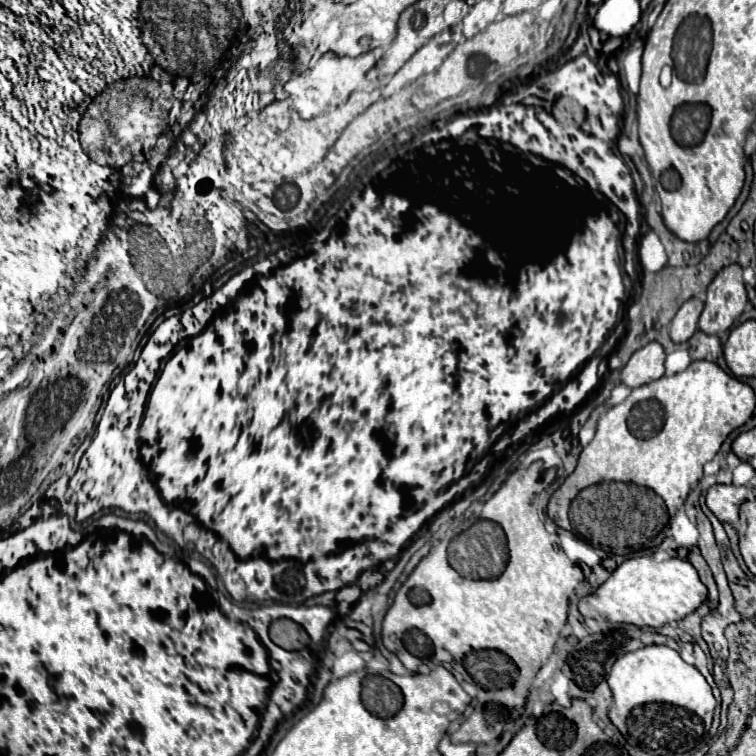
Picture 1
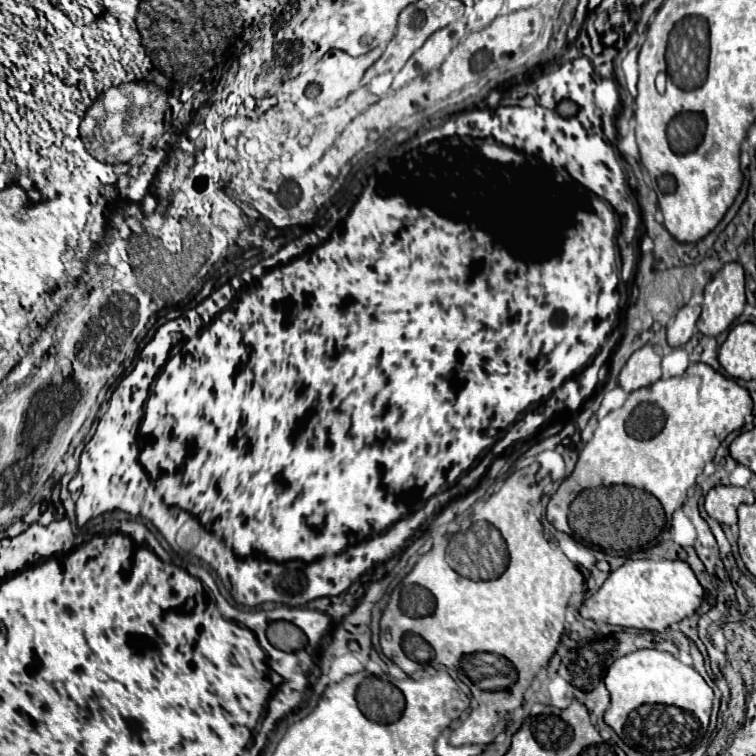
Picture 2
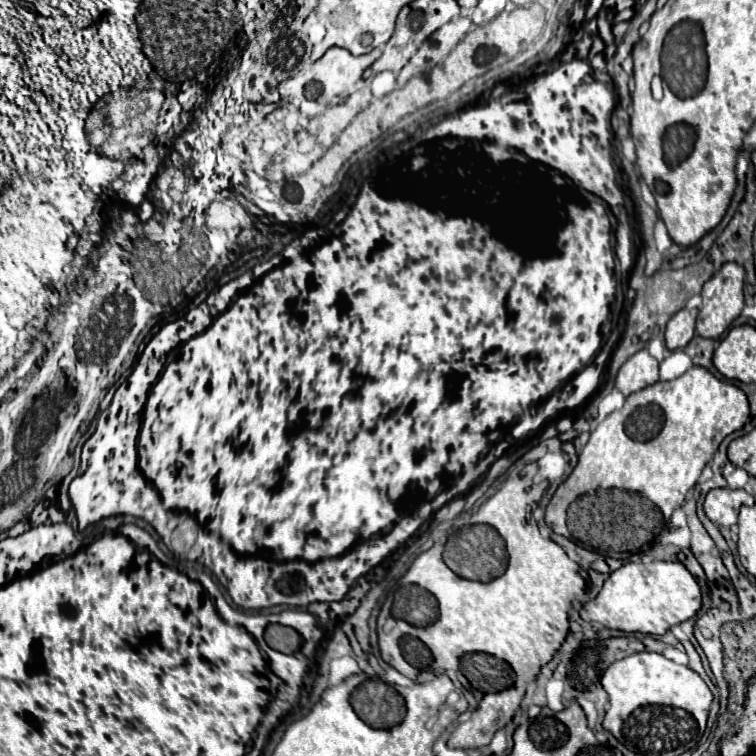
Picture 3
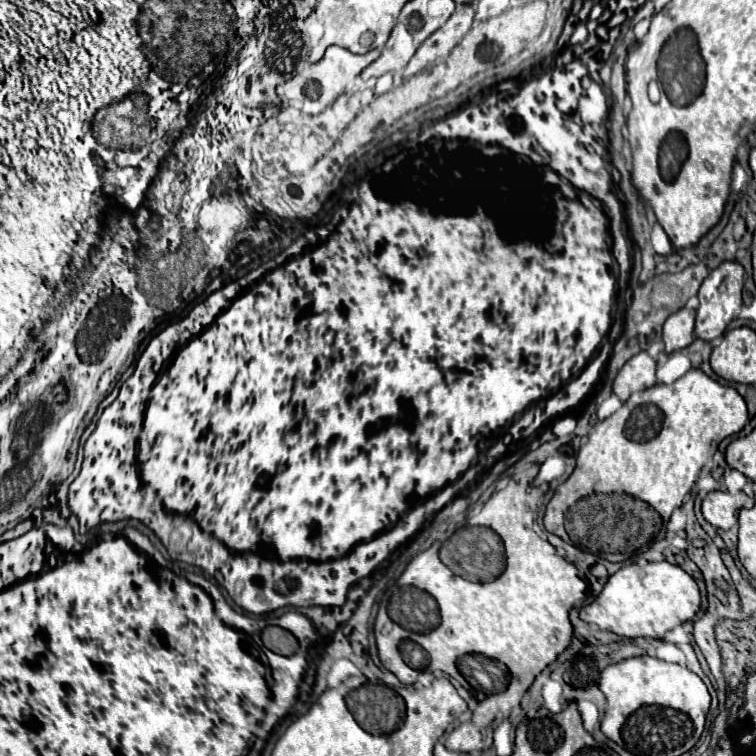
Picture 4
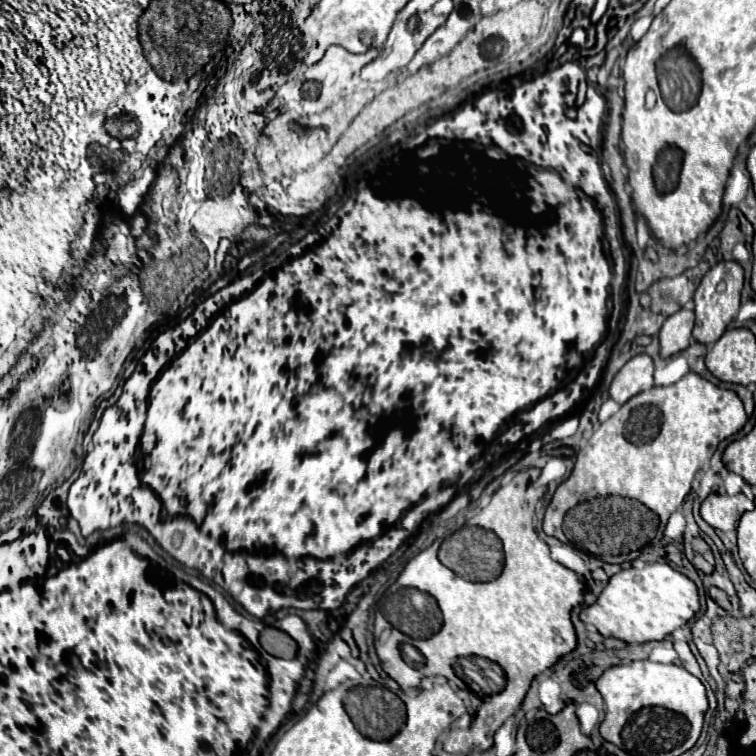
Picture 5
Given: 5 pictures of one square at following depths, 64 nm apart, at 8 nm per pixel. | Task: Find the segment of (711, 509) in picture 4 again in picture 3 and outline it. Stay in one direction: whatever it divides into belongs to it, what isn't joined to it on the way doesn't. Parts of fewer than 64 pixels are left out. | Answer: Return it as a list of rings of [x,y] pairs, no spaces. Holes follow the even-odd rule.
[[[714,488],[708,492],[704,500],[704,512],[706,516],[718,524],[730,528],[738,522],[738,510],[740,506],[752,506],[754,498],[746,490],[730,490],[730,488]]]

